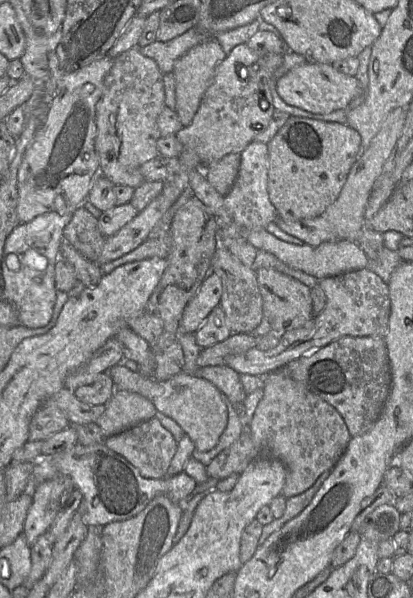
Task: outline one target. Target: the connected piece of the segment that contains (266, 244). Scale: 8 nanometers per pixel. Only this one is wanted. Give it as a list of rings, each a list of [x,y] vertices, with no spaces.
[[[265,228],[246,231],[246,239],[256,249],[271,253],[287,266],[314,276],[318,280],[350,271],[361,270],[366,268],[368,264],[366,254],[355,241],[338,239],[321,243],[318,246],[305,243],[292,244],[278,239]]]

